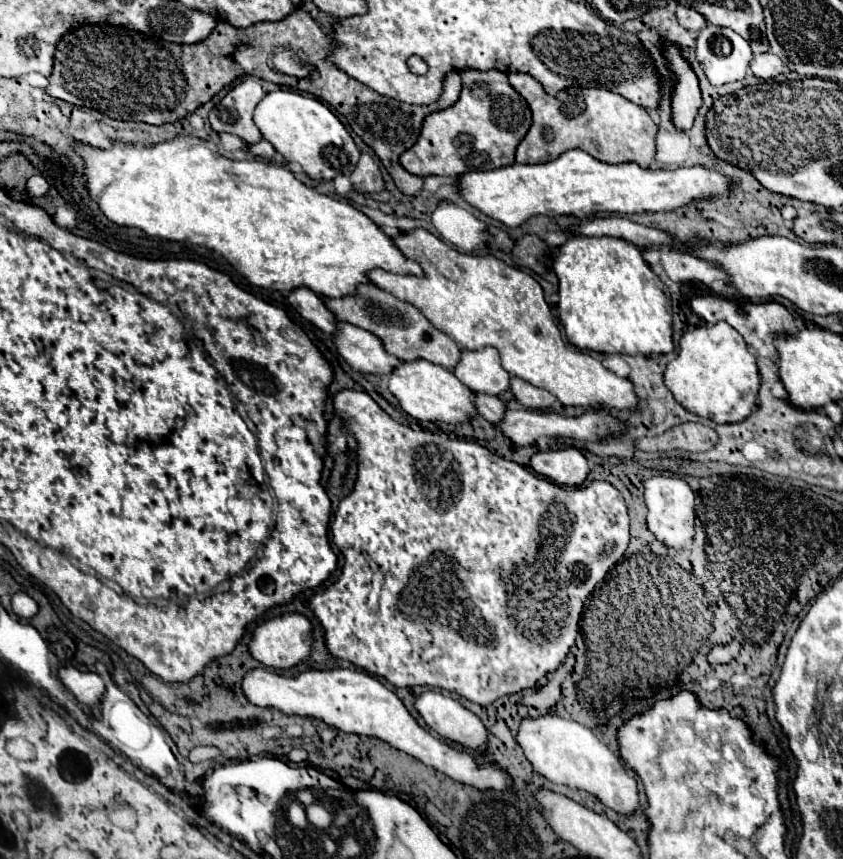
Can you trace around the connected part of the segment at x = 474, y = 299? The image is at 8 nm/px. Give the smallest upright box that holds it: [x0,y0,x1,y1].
[367,229,639,411]

